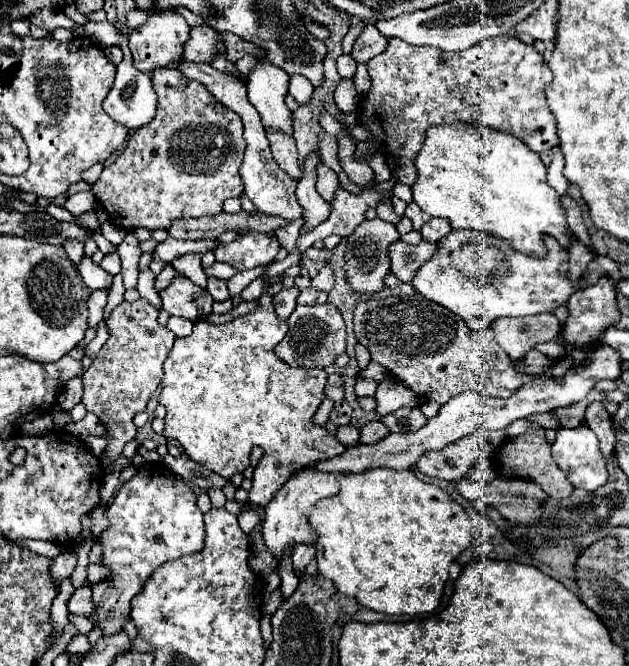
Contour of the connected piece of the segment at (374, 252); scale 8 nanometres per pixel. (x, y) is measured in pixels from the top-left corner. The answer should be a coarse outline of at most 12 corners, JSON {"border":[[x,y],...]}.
{"border":[[364,219],[346,243],[346,281],[378,295],[390,273],[394,223]]}

